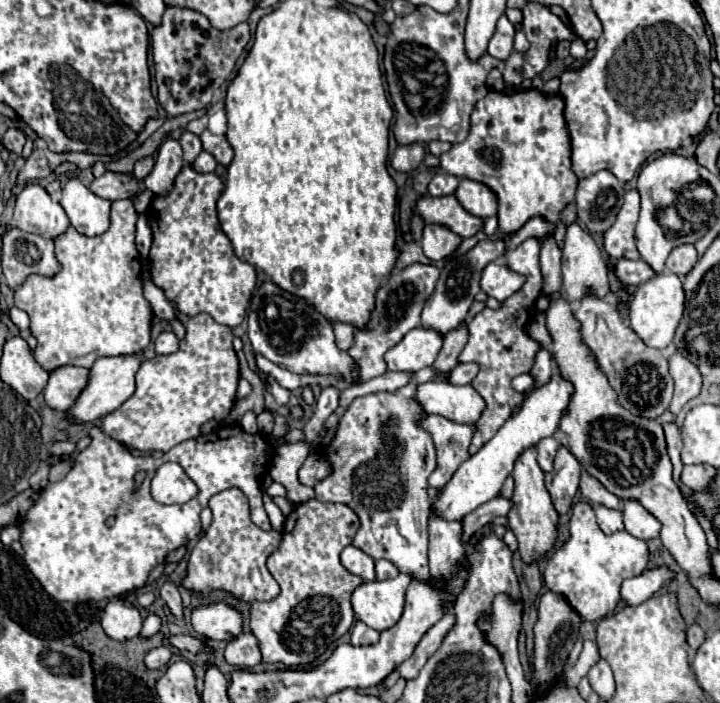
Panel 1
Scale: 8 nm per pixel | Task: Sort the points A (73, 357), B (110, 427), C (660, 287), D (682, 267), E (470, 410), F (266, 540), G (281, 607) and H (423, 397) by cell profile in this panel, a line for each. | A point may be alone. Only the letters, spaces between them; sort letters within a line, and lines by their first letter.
A
B
C
D
E H
F
G

